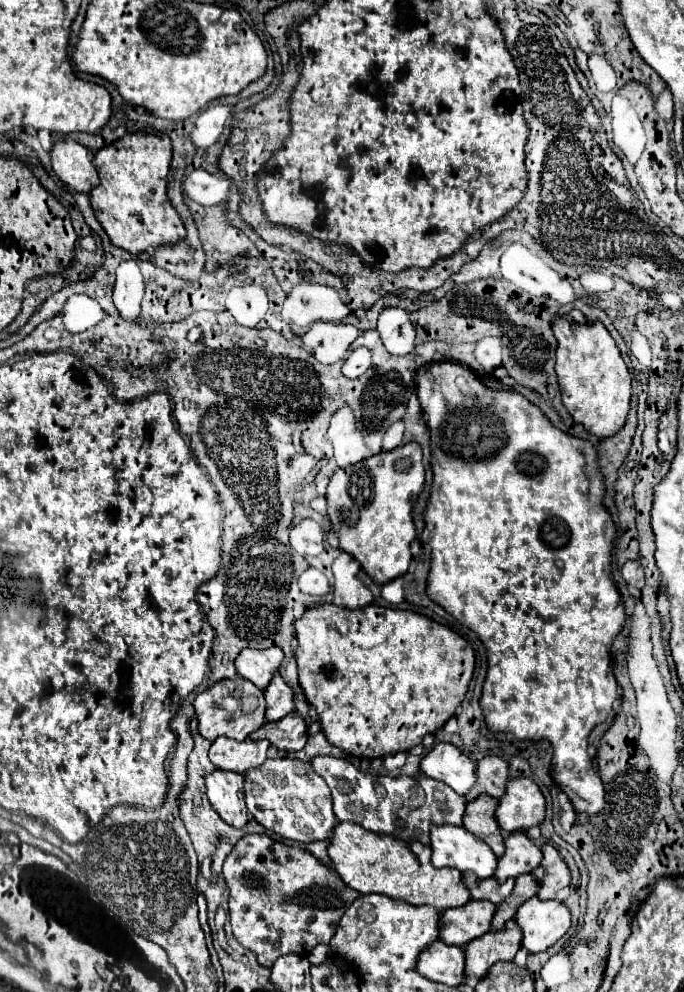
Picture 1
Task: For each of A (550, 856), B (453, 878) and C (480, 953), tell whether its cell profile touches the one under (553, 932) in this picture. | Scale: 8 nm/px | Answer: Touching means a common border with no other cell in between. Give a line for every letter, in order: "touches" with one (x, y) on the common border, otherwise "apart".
A: touches (544, 899)
B: apart
C: touches (520, 930)

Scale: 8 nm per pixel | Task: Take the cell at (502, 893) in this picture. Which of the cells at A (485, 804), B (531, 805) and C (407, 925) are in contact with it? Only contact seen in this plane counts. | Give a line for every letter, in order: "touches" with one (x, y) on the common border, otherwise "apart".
A: apart
B: apart
C: apart

